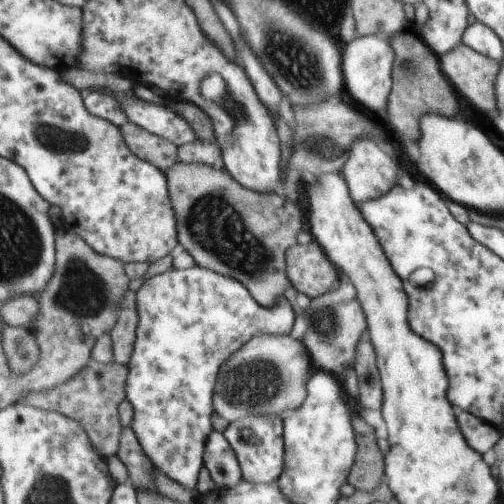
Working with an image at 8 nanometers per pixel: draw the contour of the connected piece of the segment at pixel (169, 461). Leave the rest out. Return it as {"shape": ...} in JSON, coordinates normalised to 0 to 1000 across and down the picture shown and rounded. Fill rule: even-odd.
{"shape":[[[399,528],[375,536],[343,532],[308,546],[286,558],[272,587],[278,633],[252,760],[254,794],[266,810],[262,847],[315,937],[375,972],[391,972],[395,938],[407,927],[409,877],[425,857],[419,825],[429,817],[427,772],[446,714],[512,665],[577,663],[585,615],[565,589],[550,605],[526,609],[466,552]]]}

